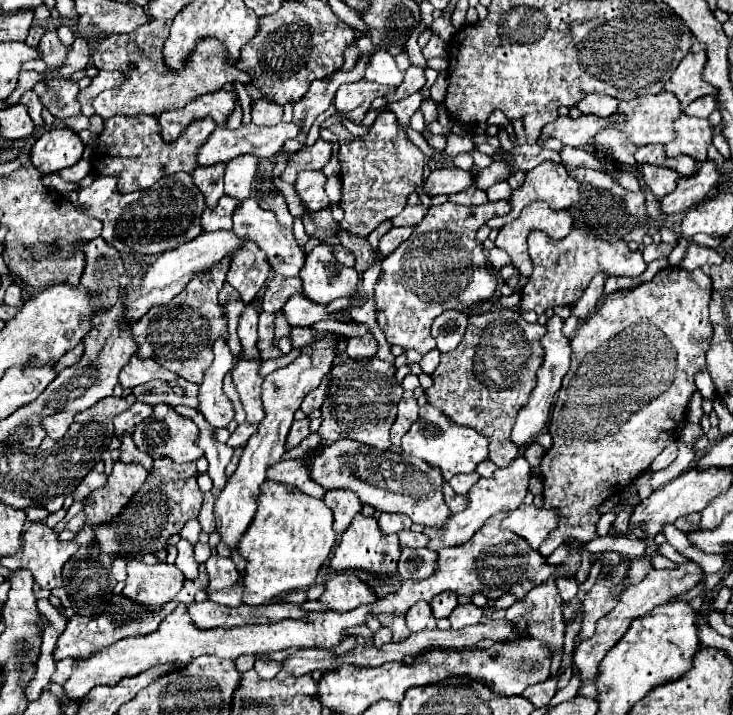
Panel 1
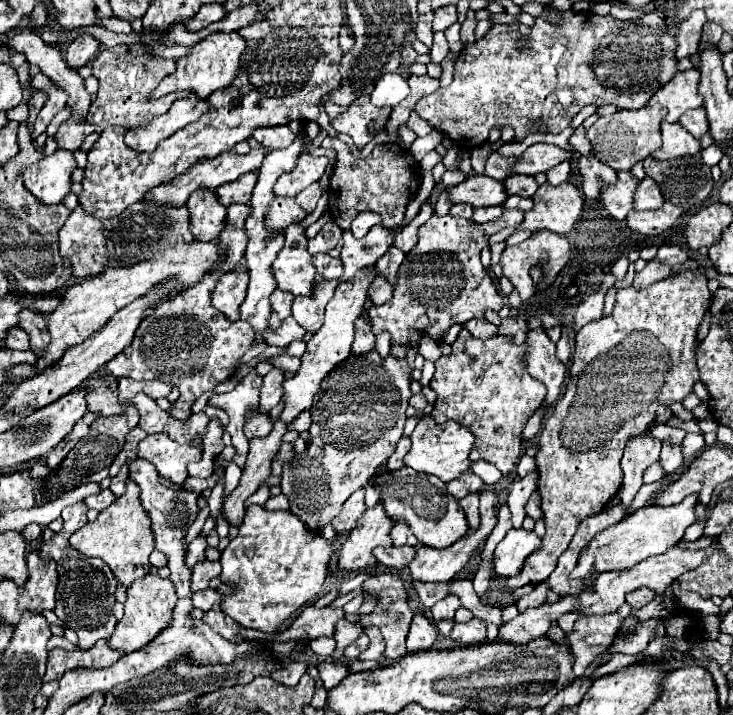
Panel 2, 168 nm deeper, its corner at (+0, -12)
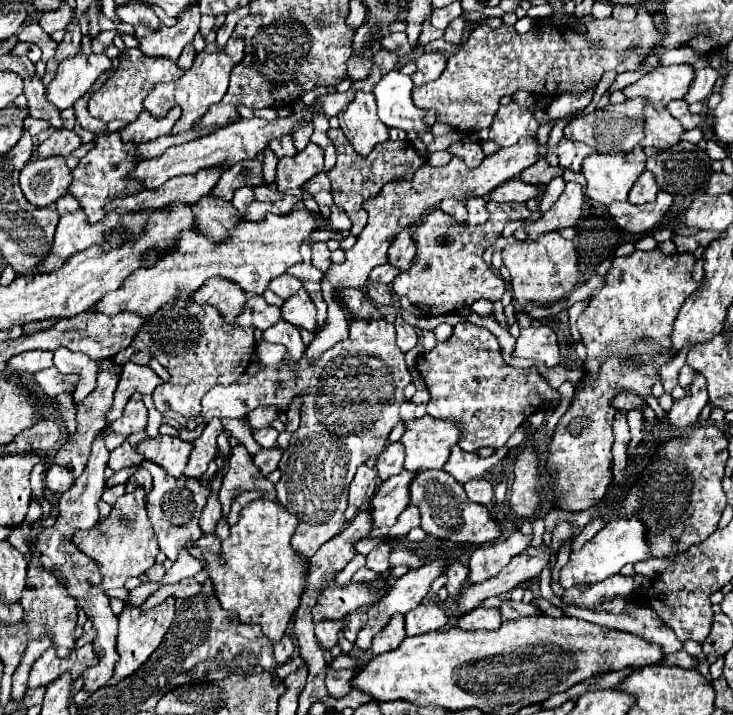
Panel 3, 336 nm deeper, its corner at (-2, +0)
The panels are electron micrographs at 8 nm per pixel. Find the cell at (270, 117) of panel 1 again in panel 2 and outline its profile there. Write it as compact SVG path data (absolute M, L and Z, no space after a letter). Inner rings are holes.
M277 126L277 130L255 130L253 138L269 148L285 148L293 142L295 134L289 130L289 126Z

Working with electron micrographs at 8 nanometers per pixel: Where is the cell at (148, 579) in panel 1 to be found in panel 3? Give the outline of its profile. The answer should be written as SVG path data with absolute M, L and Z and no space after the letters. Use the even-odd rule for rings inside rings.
M169 598L161 606L155 606L155 608L147 610L147 612L143 612L141 608L123 608L123 612L119 616L119 634L117 634L117 652L119 652L121 660L115 666L115 674L111 678L111 686L119 684L119 680L125 680L143 662L147 662L147 658L161 644L165 632L169 630L169 626L173 622L173 616L175 616L175 600L173 598Z

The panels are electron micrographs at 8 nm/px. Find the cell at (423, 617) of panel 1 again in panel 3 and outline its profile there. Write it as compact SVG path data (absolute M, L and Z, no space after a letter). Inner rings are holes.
M419 604L415 610L405 614L407 636L419 636L425 632L441 630L445 624L447 616L437 604Z

